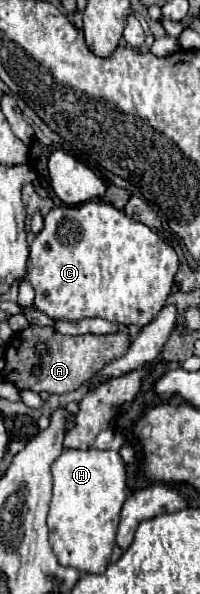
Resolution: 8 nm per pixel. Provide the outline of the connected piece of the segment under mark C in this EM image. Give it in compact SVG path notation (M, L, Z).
M84 202L78 206L58 206L44 218L44 230L30 244L28 282L36 292L34 306L50 318L104 318L124 326L146 326L162 310L174 284L178 256L156 232L142 222L128 218L112 204Z

